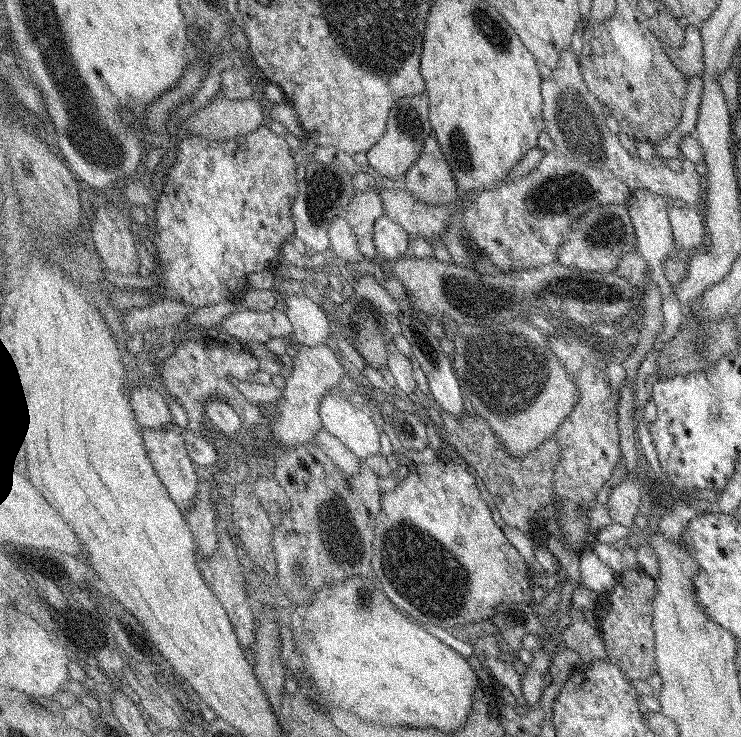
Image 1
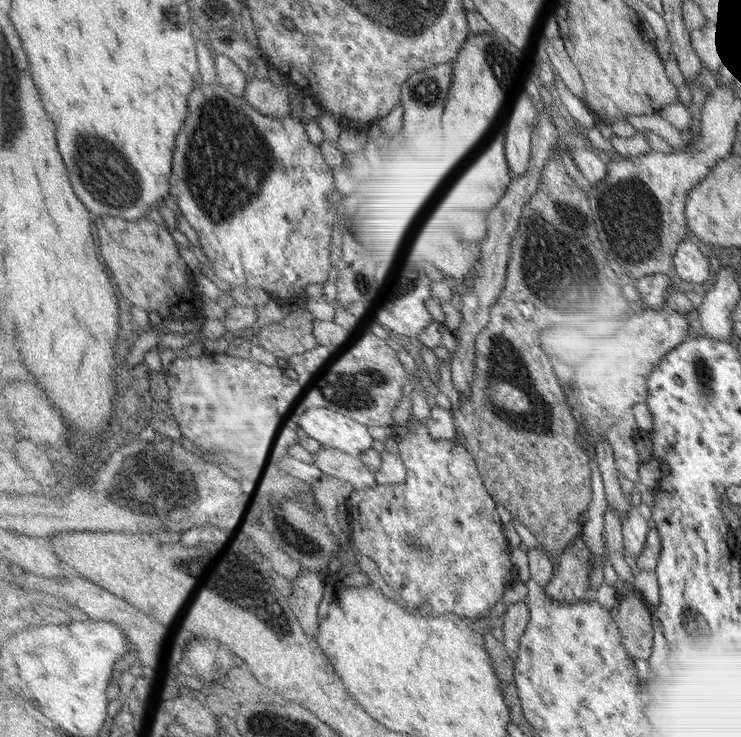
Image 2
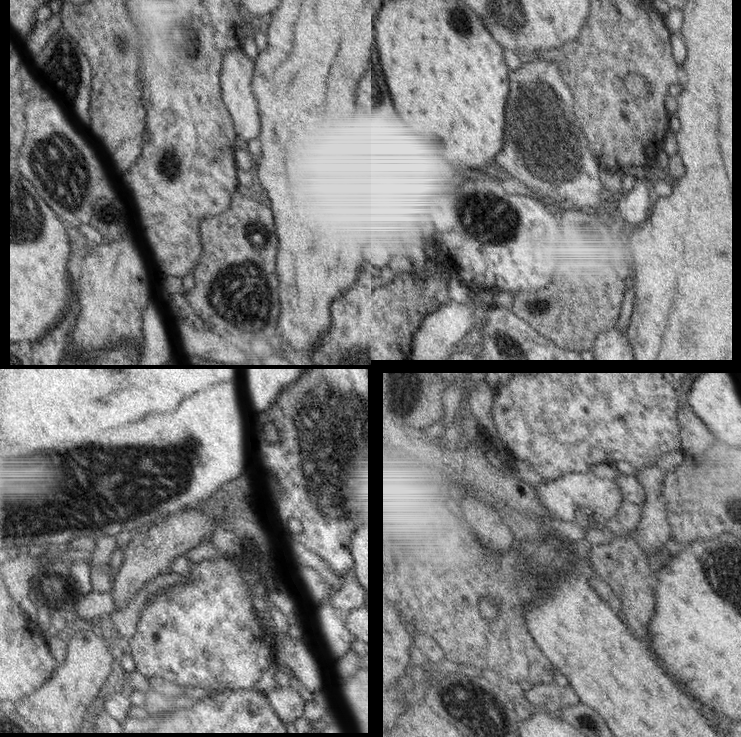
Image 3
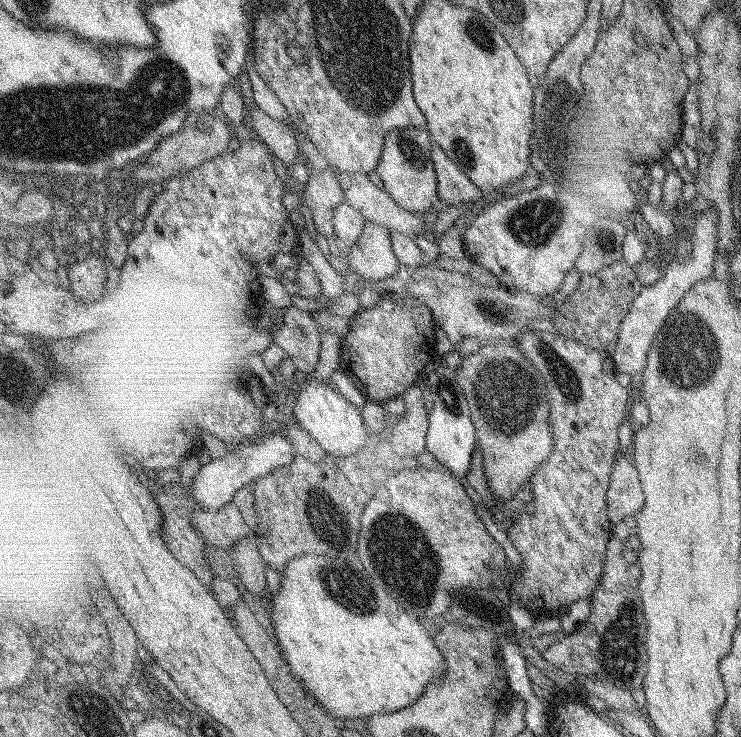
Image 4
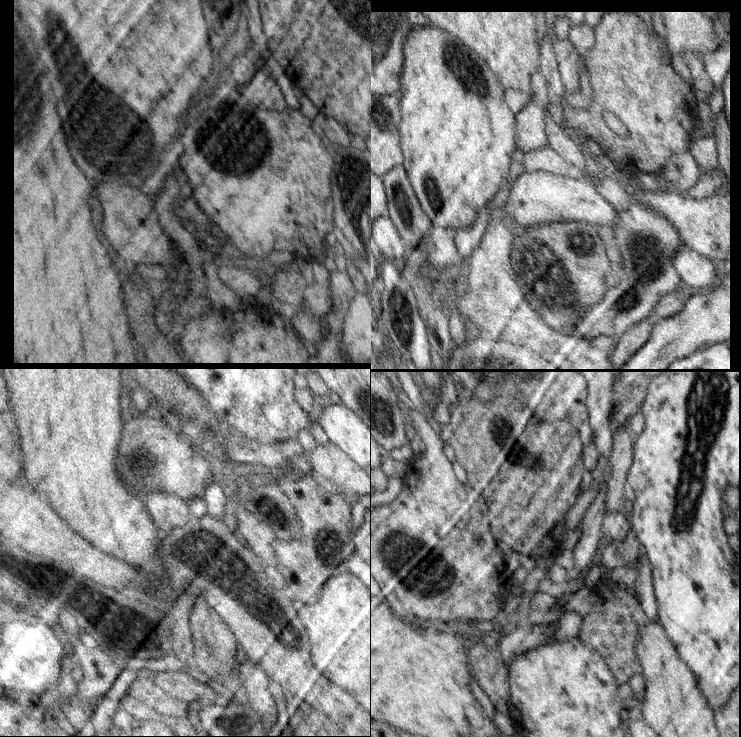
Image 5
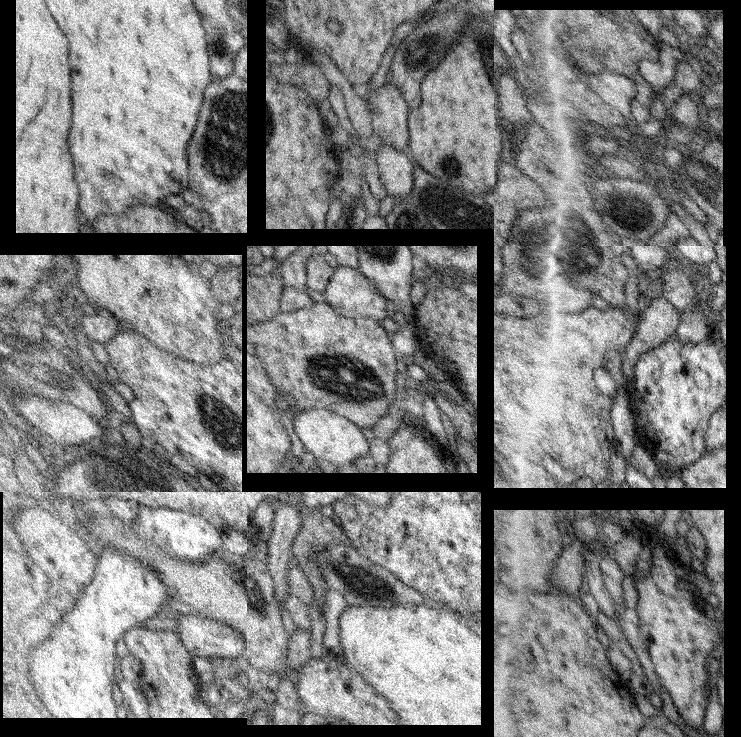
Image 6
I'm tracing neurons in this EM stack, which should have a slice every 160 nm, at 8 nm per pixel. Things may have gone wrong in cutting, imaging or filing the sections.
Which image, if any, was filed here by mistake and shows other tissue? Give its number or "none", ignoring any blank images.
none

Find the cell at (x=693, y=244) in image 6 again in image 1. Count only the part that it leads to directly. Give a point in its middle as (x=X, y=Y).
(x=688, y=226)

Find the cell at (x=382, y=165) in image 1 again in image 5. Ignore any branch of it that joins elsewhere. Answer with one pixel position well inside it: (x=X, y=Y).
(x=379, y=148)

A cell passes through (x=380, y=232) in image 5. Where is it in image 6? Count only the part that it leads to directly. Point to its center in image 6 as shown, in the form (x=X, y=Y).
(x=396, y=169)

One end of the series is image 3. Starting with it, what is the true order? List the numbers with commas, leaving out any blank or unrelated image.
3, 4, 1, 5, 2, 6

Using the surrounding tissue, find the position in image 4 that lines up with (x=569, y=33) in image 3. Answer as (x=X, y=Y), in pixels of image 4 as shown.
(x=586, y=39)

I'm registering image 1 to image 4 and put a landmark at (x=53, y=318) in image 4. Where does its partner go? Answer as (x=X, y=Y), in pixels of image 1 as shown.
(x=75, y=310)

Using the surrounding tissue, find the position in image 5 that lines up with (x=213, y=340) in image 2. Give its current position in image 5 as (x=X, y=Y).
(x=229, y=291)

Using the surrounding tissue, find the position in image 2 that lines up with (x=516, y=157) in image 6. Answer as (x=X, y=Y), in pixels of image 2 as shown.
(x=526, y=145)

